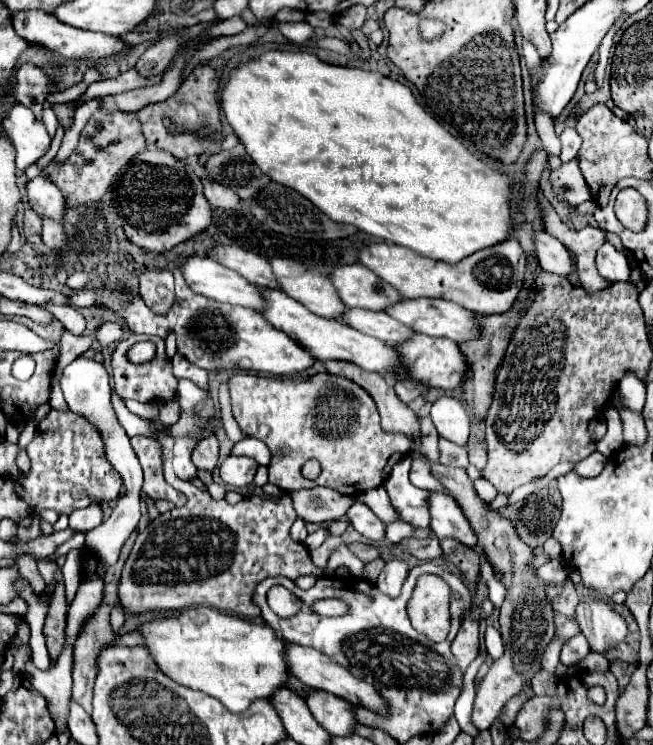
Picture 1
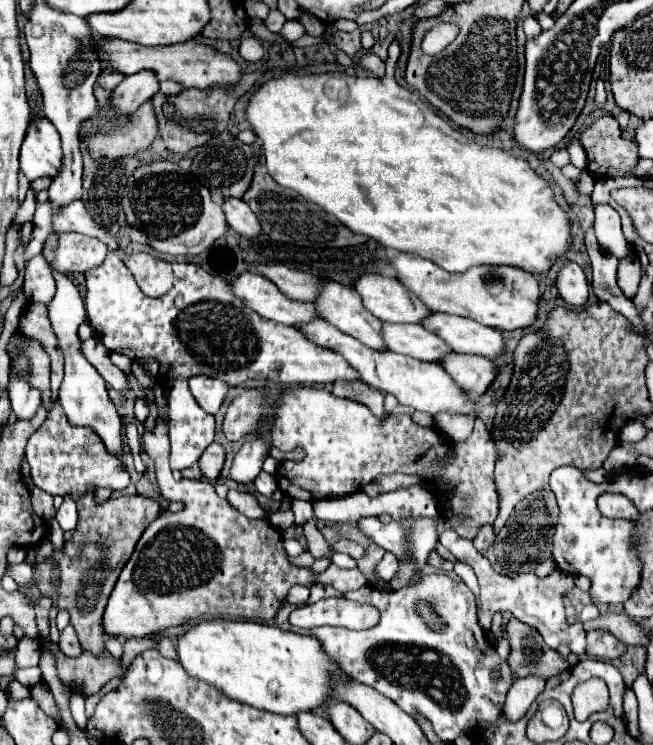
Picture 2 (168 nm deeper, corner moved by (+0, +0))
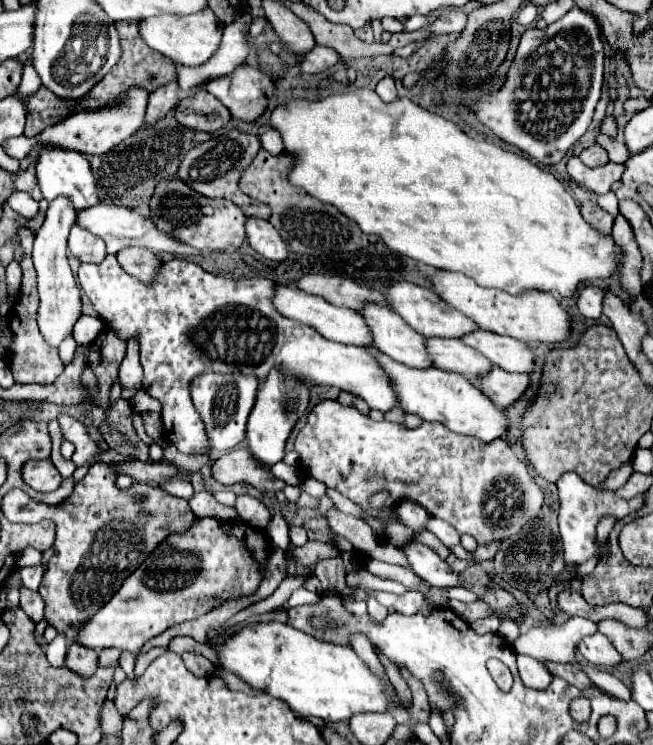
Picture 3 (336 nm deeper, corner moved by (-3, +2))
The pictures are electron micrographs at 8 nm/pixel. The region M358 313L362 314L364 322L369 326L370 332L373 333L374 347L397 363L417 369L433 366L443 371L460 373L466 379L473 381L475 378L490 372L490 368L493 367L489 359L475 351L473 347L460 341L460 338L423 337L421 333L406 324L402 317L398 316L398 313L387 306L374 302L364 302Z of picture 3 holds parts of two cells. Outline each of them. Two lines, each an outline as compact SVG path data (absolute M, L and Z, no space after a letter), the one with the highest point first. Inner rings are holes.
M364 302L358 313L362 314L364 322L373 333L374 347L378 348L381 353L385 353L397 363L402 363L407 367L423 369L433 366L429 354L425 351L425 337L406 324L402 317L398 316L398 313L387 306L374 302Z
M427 337L425 351L430 356L433 367L443 371L460 373L469 380L490 372L490 360L460 341L460 338Z

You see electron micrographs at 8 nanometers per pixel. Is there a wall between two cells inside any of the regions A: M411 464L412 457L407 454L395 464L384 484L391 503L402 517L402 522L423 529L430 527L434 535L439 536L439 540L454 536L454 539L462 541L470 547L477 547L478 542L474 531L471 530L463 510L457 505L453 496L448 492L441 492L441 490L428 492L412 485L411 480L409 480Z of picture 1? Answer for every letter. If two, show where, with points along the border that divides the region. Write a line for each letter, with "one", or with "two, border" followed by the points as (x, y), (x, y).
A: two, border (428, 492), (427, 513), (430, 526)

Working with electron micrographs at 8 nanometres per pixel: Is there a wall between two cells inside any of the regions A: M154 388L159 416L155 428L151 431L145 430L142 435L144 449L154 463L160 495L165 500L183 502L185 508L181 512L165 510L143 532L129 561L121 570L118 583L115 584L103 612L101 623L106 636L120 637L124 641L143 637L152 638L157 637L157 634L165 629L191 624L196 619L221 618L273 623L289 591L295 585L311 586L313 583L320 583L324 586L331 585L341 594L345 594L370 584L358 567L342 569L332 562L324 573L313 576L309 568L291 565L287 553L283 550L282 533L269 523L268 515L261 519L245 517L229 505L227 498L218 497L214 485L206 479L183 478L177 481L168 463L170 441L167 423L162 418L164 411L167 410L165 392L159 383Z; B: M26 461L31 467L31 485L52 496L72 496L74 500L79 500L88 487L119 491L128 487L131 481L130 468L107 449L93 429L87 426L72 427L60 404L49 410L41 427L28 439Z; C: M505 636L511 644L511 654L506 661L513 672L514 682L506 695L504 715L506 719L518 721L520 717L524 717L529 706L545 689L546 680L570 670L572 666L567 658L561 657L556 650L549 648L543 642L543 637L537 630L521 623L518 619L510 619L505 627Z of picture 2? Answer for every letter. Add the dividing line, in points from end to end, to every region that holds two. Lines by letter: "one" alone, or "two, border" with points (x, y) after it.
A: one
B: one
C: two, border (514, 679), (528, 674), (538, 674), (546, 679)

